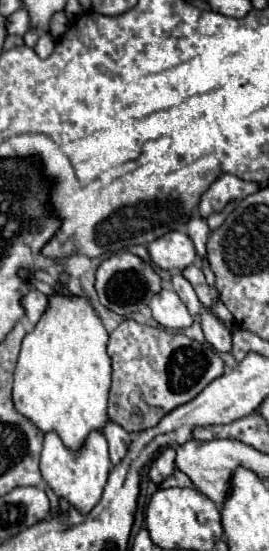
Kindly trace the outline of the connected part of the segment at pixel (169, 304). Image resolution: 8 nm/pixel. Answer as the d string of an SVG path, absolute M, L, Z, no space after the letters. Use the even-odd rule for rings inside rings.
M167 288L151 298L149 308L153 312L153 318L165 328L179 330L179 328L189 328L195 322L187 306L183 306L181 298L173 290L167 290Z

